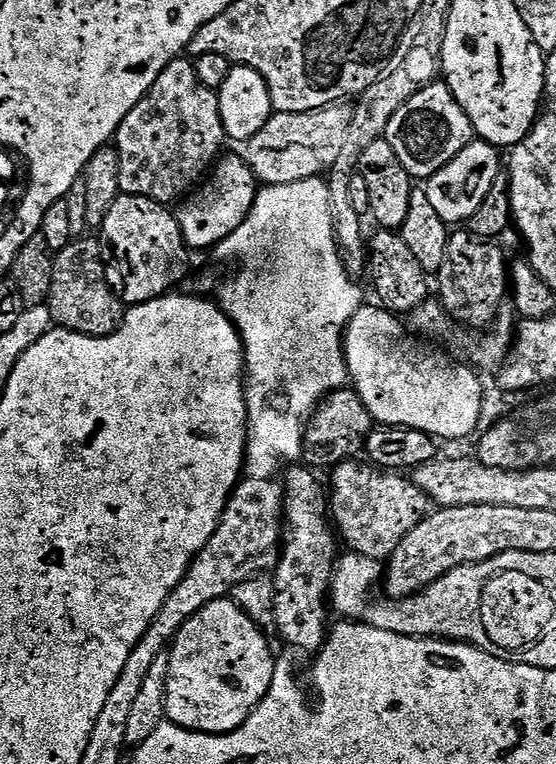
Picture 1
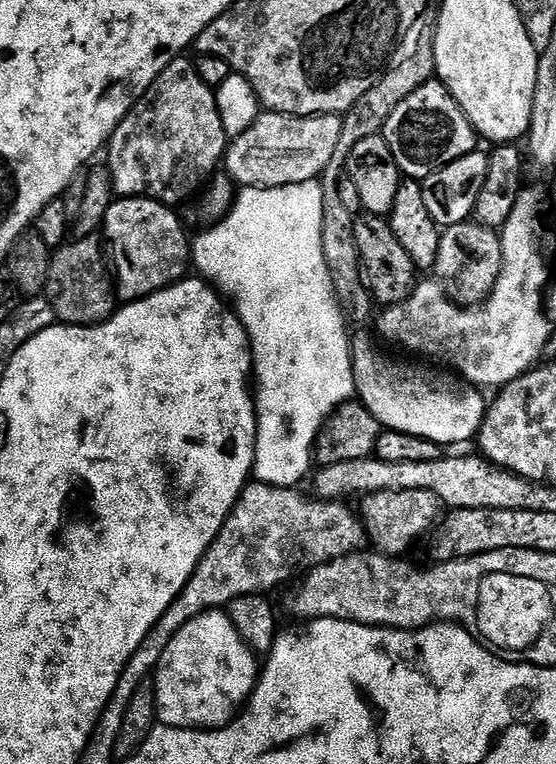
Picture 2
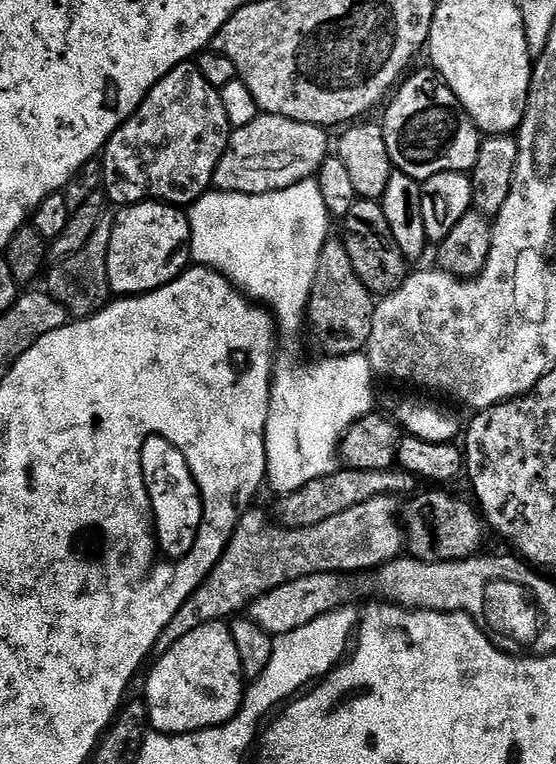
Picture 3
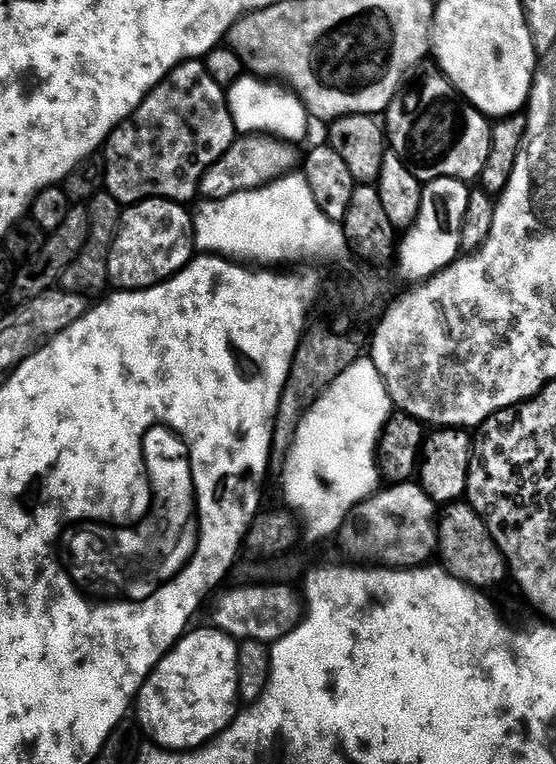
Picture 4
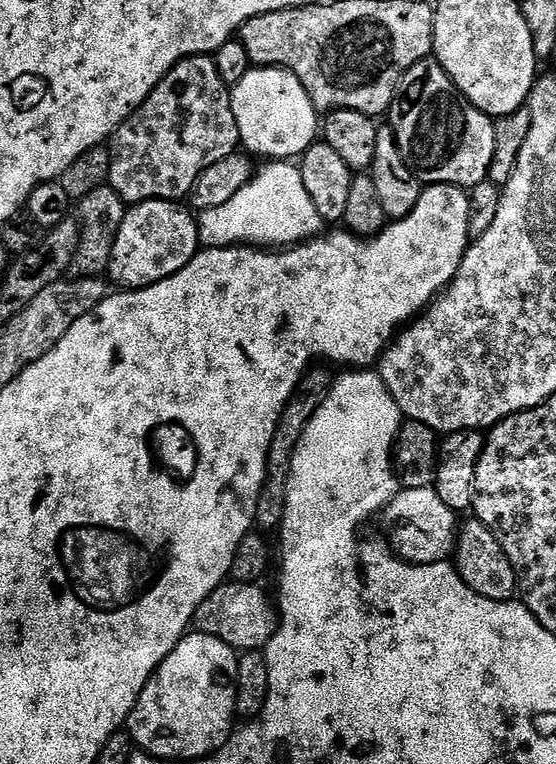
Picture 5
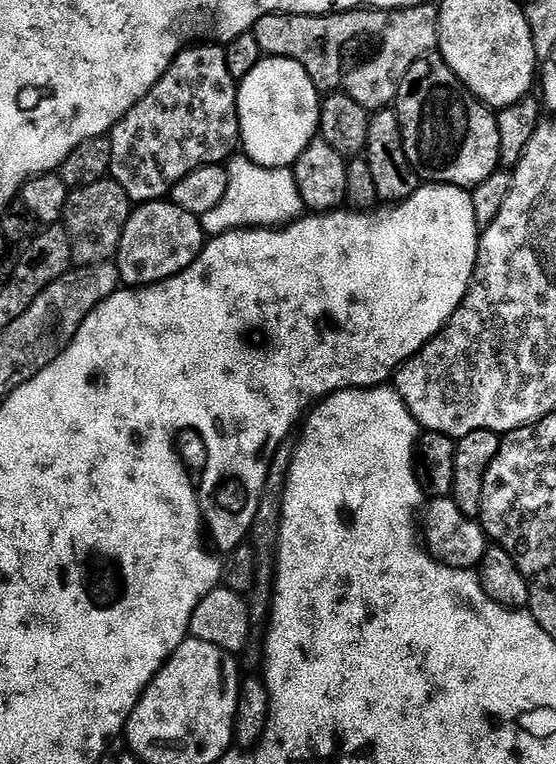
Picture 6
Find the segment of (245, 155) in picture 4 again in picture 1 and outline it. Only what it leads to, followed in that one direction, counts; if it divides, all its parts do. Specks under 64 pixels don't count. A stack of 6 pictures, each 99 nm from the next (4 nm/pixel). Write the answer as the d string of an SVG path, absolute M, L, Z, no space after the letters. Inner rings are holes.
M343 103L313 112L276 112L268 119L266 126L262 126L262 130L246 142L250 170L264 186L323 177L334 162L338 162L338 154L346 142L346 130L350 130L351 117L352 108Z

